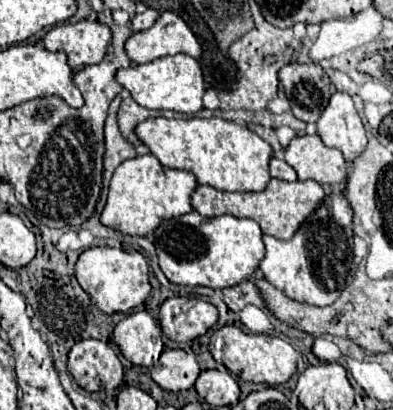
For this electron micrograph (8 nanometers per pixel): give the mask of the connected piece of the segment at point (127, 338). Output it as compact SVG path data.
M134 312L114 328L114 342L122 356L136 366L154 366L163 352L162 330L148 312Z

